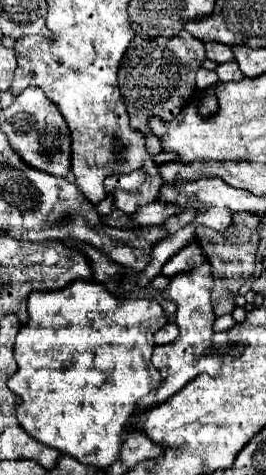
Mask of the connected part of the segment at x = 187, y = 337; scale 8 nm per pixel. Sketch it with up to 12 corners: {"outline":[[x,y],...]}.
{"outline":[[211,267],[179,273],[179,337],[153,349],[163,385],[135,415],[179,393],[201,373],[222,371],[211,353]]}

